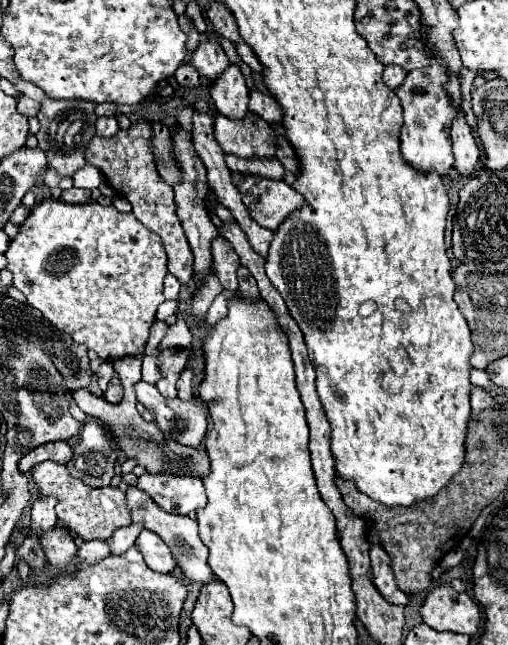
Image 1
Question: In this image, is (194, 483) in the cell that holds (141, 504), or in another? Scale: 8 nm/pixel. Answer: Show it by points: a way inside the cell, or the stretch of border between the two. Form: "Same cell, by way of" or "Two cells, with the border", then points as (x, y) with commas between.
Two cells, with the border (136, 485), (142, 492), (148, 494), (162, 510), (170, 514), (192, 516)

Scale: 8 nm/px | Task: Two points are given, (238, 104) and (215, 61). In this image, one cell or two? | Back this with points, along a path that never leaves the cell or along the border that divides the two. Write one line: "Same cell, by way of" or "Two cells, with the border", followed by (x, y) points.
Two cells, with the border (211, 84), (213, 84), (218, 79), (218, 76), (220, 76), (222, 72), (225, 72), (225, 69), (229, 66), (229, 63)

